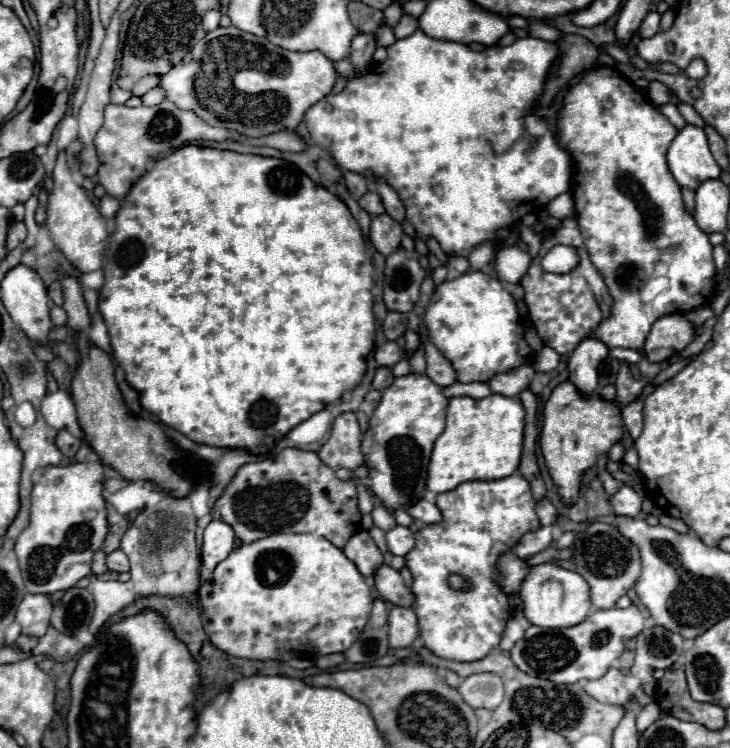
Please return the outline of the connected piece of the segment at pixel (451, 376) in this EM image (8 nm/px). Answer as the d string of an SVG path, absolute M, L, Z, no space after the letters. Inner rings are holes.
M428 343L424 347L426 351L426 375L440 387L448 387L452 383L456 383L456 373L450 365L450 361L446 361L446 357L442 357L442 353L438 353L438 349Z

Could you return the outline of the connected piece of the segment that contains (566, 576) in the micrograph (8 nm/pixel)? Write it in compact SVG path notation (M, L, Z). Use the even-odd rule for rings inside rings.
M556 561L530 567L526 579L520 585L518 595L524 603L524 609L522 609L524 617L538 627L552 627L552 629L574 627L582 623L592 611L590 585L586 583L586 579L580 573L560 567Z

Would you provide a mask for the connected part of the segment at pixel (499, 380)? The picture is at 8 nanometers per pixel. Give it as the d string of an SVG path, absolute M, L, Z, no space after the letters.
M524 363L520 367L514 367L514 369L506 371L506 373L496 373L488 381L488 387L490 387L492 393L502 393L506 397L514 397L532 383L534 373L536 373L534 367L530 363Z

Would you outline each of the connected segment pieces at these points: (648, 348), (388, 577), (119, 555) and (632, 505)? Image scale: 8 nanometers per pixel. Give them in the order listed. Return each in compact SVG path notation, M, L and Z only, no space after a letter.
M666 315L658 319L644 343L644 355L652 363L662 363L678 355L694 339L694 325L684 315Z
M382 565L374 573L376 589L380 591L382 599L400 605L400 607L412 607L414 605L414 593L404 585L400 573L388 565Z
M116 549L116 551L112 551L112 553L106 555L106 567L108 567L110 571L124 573L124 571L130 569L130 565L128 565L128 557L126 557L120 549Z
M622 485L612 497L610 497L610 503L614 507L614 513L620 515L620 517L638 517L640 515L640 505L642 505L642 499L638 497L638 493L628 487L628 485Z

